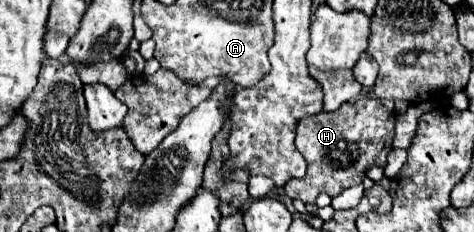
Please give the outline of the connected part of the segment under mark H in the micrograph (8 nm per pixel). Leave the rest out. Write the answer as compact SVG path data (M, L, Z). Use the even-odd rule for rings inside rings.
M359 98L345 102L335 112L323 112L299 120L295 146L307 160L307 174L299 180L289 180L285 194L305 204L315 204L321 192L329 196L341 194L345 188L361 184L371 166L385 166L395 136L395 112L377 98Z

